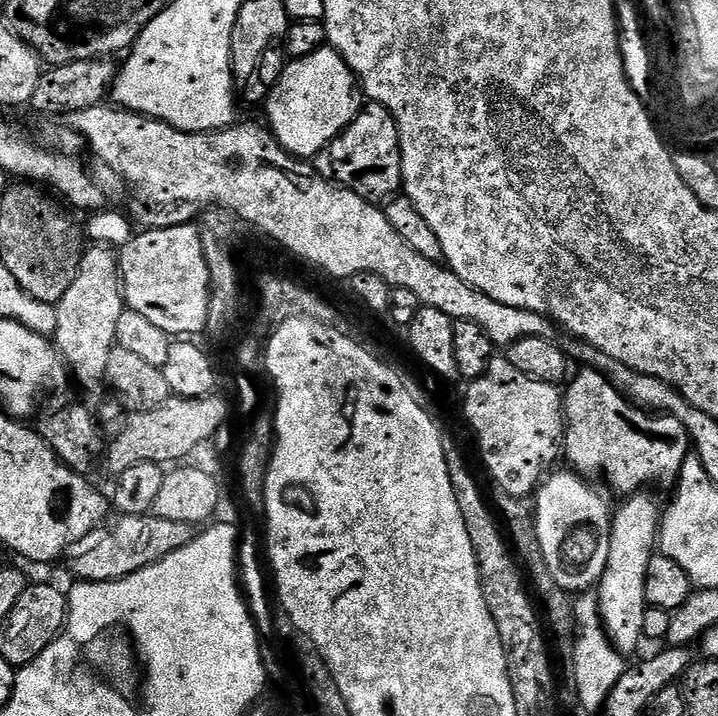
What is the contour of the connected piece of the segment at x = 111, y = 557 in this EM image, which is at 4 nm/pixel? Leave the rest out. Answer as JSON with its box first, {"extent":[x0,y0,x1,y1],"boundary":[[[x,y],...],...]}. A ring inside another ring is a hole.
{"extent":[66,514,198,582],"boundary":[[[155,514],[146,516],[120,516],[113,528],[91,532],[68,548],[66,561],[72,567],[77,581],[106,582],[121,580],[170,554],[182,550],[198,534],[197,529],[186,522],[170,522]]]}

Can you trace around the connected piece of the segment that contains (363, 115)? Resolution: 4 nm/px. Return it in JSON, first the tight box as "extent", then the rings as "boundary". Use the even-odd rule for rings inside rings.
{"extent":[314,102,402,202],"boundary":[[[371,102],[365,103],[359,114],[314,157],[318,175],[332,184],[348,188],[364,200],[384,202],[401,191],[402,154],[398,126],[388,108]]]}

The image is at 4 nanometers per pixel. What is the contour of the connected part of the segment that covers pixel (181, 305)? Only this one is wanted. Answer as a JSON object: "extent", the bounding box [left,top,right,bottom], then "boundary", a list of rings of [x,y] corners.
{"extent":[118,223,211,338],"boundary":[[[195,223],[179,224],[178,226],[170,226],[169,228],[149,228],[141,231],[139,234],[133,235],[132,241],[125,244],[119,249],[118,259],[120,261],[120,282],[124,286],[124,302],[131,311],[143,314],[150,322],[154,322],[154,326],[158,326],[158,330],[162,330],[170,338],[192,338],[195,332],[203,333],[207,326],[207,312],[210,310],[211,300],[211,272],[208,269],[207,256],[204,254],[201,229]]]}

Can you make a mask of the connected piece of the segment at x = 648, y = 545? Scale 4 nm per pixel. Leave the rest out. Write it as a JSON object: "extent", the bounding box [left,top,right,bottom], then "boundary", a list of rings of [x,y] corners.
{"extent":[598,494,662,654],"boundary":[[[633,494],[623,501],[624,505],[615,509],[612,518],[612,541],[610,542],[610,558],[608,559],[607,573],[600,579],[598,595],[600,597],[600,616],[604,619],[604,629],[612,640],[612,645],[619,652],[631,654],[644,640],[642,630],[642,618],[646,601],[644,587],[646,586],[646,574],[648,563],[654,552],[654,545],[658,540],[658,529],[662,519],[661,505],[656,505],[656,500],[648,494]]]}

